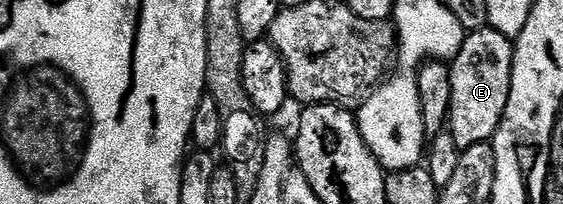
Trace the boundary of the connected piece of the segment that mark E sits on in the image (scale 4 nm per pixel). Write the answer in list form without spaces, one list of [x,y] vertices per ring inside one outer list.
[[[488,26],[466,35],[459,54],[451,61],[449,128],[462,150],[492,141],[507,110],[511,90],[514,41]]]

